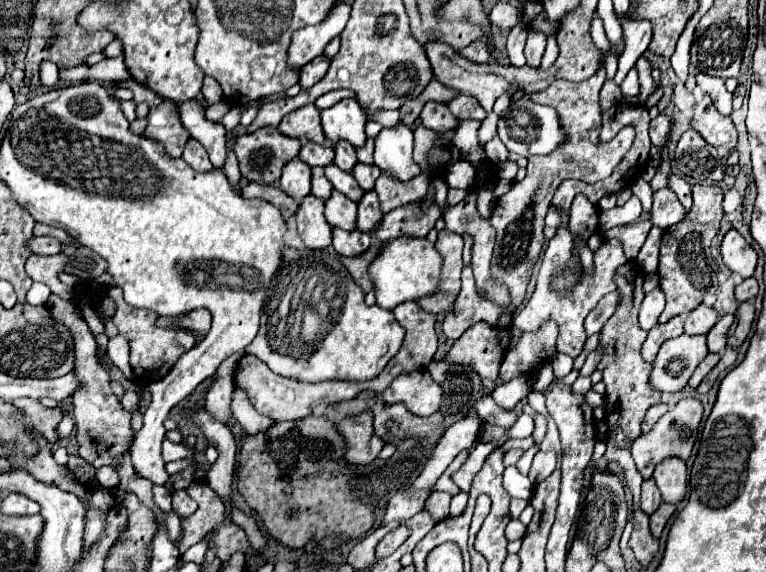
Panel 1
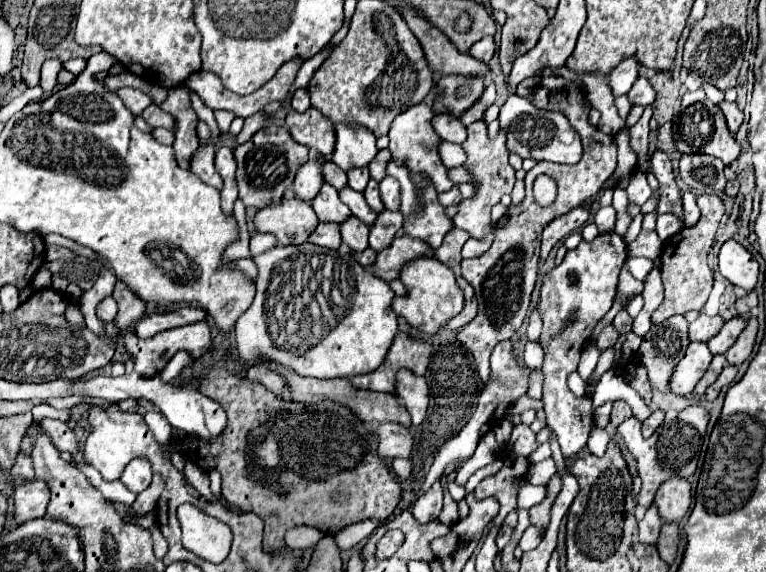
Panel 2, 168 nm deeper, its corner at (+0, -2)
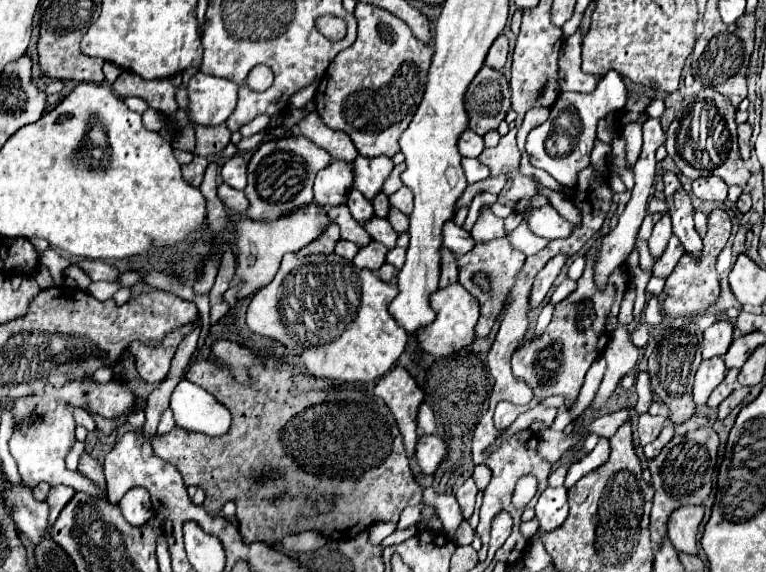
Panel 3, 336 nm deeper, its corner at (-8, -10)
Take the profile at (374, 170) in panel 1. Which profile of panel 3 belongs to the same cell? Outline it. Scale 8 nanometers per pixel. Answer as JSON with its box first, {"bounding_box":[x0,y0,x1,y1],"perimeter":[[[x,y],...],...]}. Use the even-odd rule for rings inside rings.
{"bounding_box":[388,207,408,233],"perimeter":[[[390,207],[390,213],[388,213],[388,223],[394,227],[396,233],[404,233],[408,231],[408,217],[404,213],[400,213],[396,207]]]}

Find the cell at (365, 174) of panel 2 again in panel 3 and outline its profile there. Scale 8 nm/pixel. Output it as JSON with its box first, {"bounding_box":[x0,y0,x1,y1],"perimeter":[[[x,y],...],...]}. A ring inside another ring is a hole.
{"bounding_box":[372,191,388,217],"perimeter":[[[380,191],[380,195],[376,195],[376,197],[372,199],[372,207],[374,207],[374,213],[376,213],[378,217],[386,217],[386,215],[388,215],[388,197]]]}

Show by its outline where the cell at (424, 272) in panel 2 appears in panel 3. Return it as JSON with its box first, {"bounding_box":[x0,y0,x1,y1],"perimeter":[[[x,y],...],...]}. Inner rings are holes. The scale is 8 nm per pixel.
{"bounding_box":[416,283,478,357],"perimeter":[[[452,283],[452,287],[434,291],[430,297],[430,307],[436,311],[436,319],[416,333],[418,343],[426,353],[444,357],[460,351],[462,347],[474,341],[474,325],[478,321],[478,301],[464,287],[460,287],[460,283]]]}

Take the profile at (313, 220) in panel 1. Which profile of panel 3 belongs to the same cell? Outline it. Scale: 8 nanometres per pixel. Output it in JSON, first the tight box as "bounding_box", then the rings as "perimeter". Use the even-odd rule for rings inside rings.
{"bounding_box":[334,239,358,259],"perimeter":[[[340,239],[340,241],[336,243],[336,247],[334,247],[334,253],[340,255],[340,257],[344,257],[344,259],[352,259],[352,257],[356,255],[356,251],[358,251],[356,243],[348,243],[348,241],[344,241],[344,239]]]}

